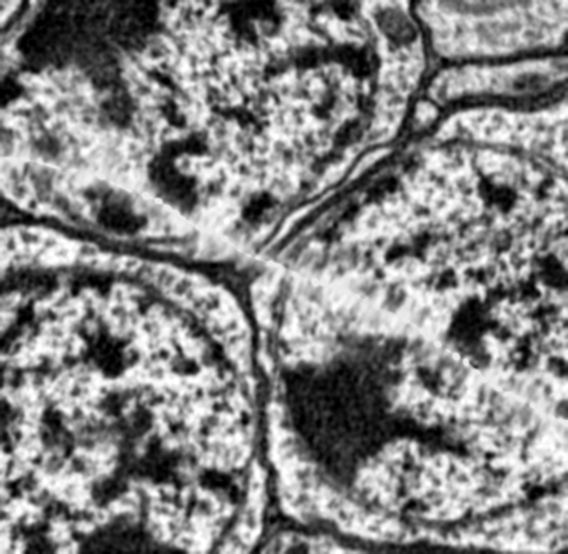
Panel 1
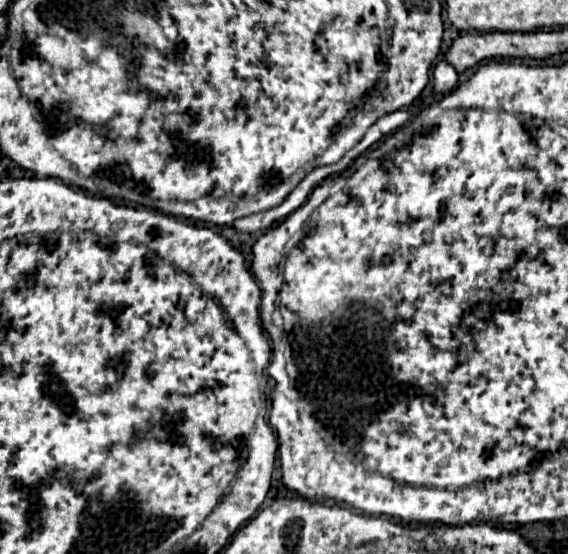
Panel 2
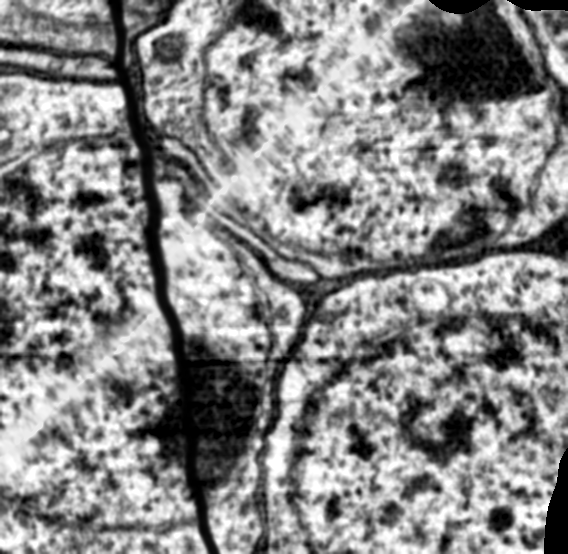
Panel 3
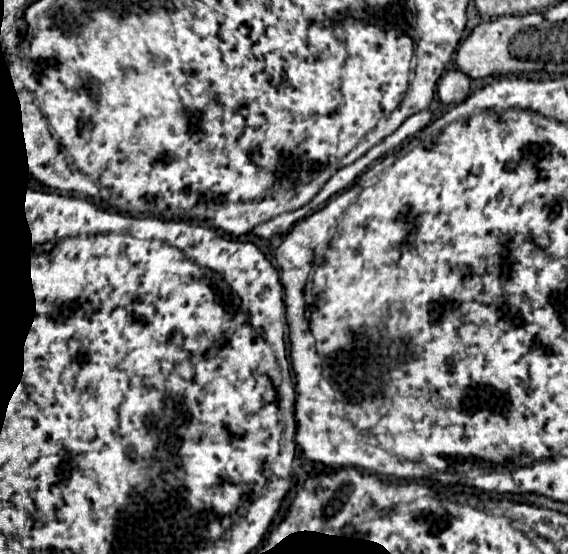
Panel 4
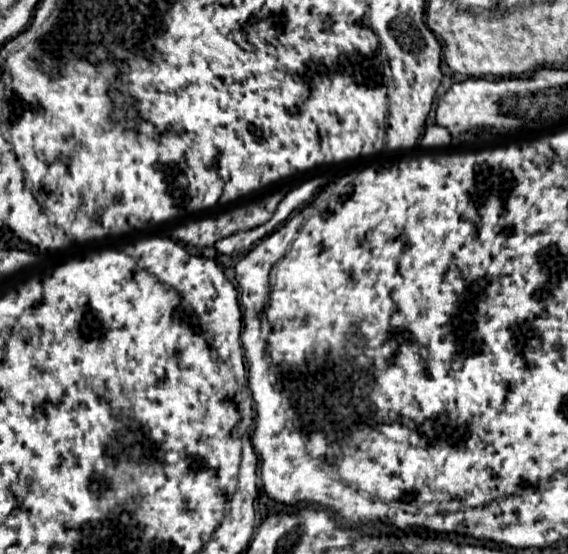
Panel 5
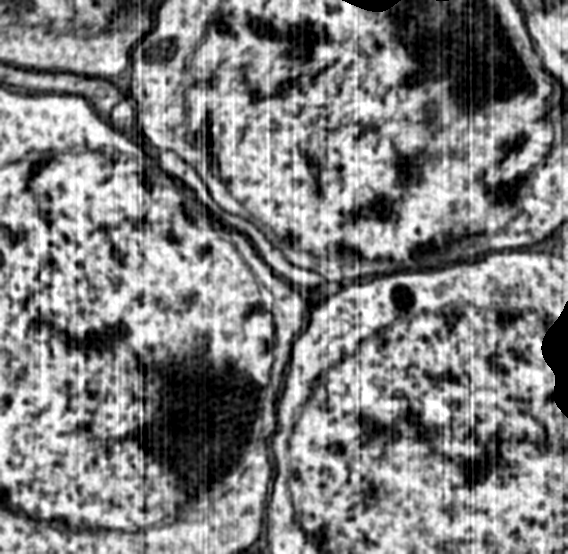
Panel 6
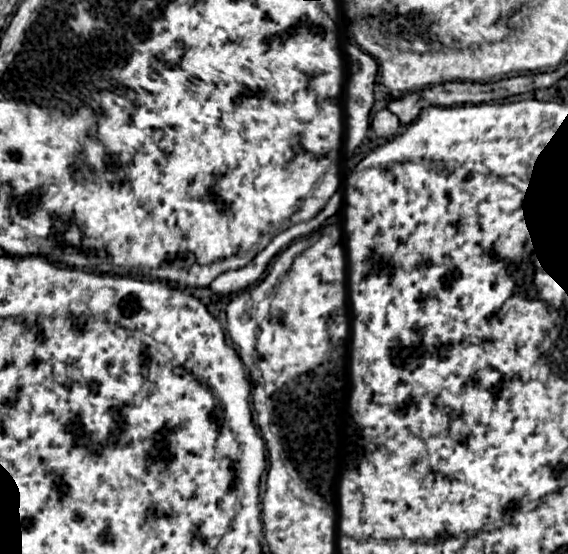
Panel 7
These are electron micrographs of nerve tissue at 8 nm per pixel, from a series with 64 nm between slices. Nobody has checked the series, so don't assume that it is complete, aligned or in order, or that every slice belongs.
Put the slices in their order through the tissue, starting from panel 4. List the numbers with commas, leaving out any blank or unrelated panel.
4, 5, 1, 2, 6, 7, 3

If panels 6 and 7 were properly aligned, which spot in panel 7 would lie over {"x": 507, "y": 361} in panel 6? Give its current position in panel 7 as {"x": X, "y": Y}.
{"x": 22, "y": 367}

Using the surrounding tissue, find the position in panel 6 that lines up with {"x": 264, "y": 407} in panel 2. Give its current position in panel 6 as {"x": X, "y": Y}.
{"x": 279, "y": 463}

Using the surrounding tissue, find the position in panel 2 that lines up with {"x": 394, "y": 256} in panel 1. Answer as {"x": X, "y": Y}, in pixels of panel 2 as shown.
{"x": 409, "y": 223}

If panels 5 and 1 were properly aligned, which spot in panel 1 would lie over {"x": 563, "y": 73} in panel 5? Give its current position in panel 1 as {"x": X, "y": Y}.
{"x": 551, "y": 51}

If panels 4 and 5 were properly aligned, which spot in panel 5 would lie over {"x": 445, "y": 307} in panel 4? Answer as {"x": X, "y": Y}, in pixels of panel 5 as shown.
{"x": 406, "y": 336}

